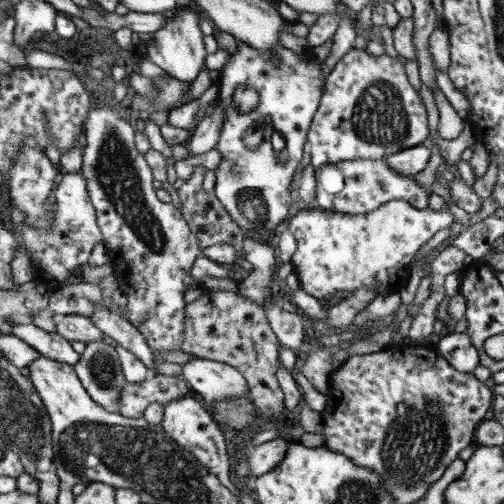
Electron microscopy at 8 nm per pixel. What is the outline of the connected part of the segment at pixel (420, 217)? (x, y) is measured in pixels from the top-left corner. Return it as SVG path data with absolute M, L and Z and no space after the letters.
M391 200L379 206L376 210L369 212L363 215L355 215L350 216L347 213L339 213L339 212L330 212L330 211L323 211L321 208L318 208L312 205L309 208L304 208L303 210L299 211L297 215L295 215L289 222L288 229L296 238L298 243L298 249L296 253L292 256L290 268L295 274L298 274L299 278L299 289L305 292L308 296L313 296L315 299L324 299L324 300L332 300L335 297L333 294L338 292L349 292L351 294L359 291L360 289L369 289L373 288L376 289L377 294L382 293L399 293L401 288L405 286L407 282L407 278L410 274L410 263L412 257L417 253L419 248L430 239L433 234L437 231L449 228L449 226L454 222L453 215L451 211L448 210L449 204L445 204L446 208L442 212L436 212L430 210L429 208L425 209L413 209L410 204L407 204L404 200Z

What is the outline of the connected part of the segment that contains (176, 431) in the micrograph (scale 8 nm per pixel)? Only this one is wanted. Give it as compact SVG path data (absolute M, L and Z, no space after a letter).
M190 394L181 397L181 399L173 399L165 406L165 417L163 417L162 425L164 429L179 443L183 448L190 449L199 461L215 473L224 486L241 500L237 490L237 484L233 484L231 480L231 456L229 456L229 448L227 448L227 440L223 436L223 432L219 429L217 422L211 417L211 414L203 408L203 404L199 404Z

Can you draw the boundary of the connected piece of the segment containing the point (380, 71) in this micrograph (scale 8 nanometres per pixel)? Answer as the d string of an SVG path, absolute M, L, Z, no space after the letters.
M351 47L333 65L323 81L322 96L306 134L309 164L313 169L342 160L383 159L404 148L423 144L429 135L427 114L419 95L407 81L401 62L386 53L373 56Z

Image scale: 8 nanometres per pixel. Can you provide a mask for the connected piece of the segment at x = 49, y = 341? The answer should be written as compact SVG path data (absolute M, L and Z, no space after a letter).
M20 321L12 326L12 334L31 344L42 356L71 366L79 363L79 352L73 348L70 340L57 332L45 332L31 322Z

